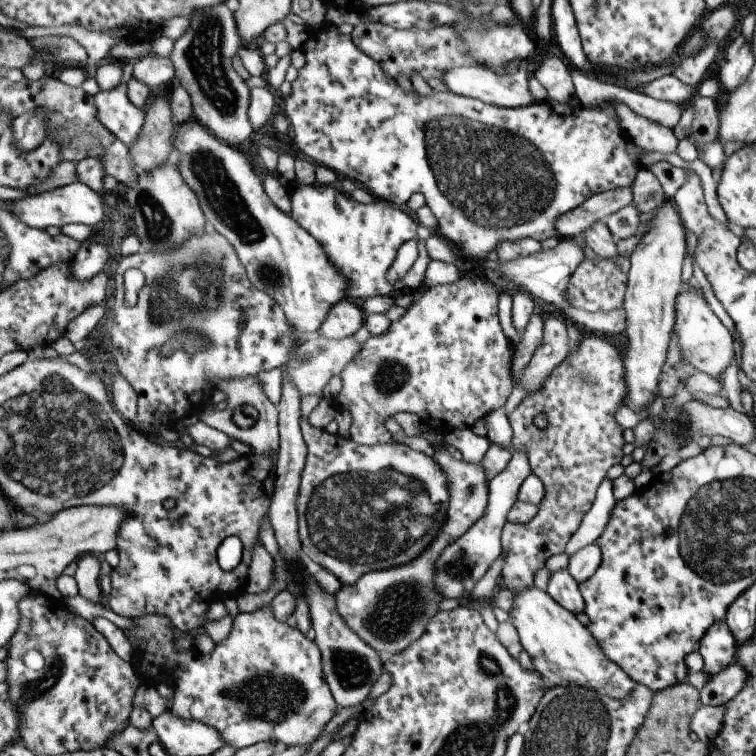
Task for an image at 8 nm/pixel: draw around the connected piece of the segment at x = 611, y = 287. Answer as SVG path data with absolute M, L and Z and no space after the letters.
M597 258L583 260L571 278L567 296L572 307L581 308L588 312L609 312L622 307L626 292L626 274L623 274L613 258Z

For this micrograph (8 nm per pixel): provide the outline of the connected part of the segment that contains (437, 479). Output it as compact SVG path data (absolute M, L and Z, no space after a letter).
M302 418L300 426L308 447L306 466L305 470L303 470L303 476L301 476L299 496L297 496L300 540L302 541L302 550L306 559L323 566L325 570L333 572L343 585L353 587L361 580L361 576L365 576L367 572L397 568L397 566L413 562L415 558L419 558L433 544L433 540L439 538L439 532L443 532L443 524L447 524L447 520L449 520L451 504L451 486L449 486L449 482L451 480L447 478L445 470L441 468L441 464L435 457L431 458L425 452L414 450L404 443L397 443L396 441L392 441L391 444L361 445L351 438L344 440L338 436L339 433L329 434L329 432L323 431L321 425L309 422L308 418Z

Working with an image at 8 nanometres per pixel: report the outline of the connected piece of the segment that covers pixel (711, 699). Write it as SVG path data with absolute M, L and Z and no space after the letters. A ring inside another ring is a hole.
M735 662L728 668L721 668L698 692L700 704L711 707L722 706L745 686L745 680L747 680L747 672L741 664Z

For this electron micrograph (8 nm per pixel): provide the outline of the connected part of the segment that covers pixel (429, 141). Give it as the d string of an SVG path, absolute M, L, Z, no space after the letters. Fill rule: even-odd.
M328 24L310 35L301 52L306 58L306 65L299 70L297 78L291 83L291 94L286 96L284 108L284 114L290 124L290 134L299 149L311 157L316 164L334 169L342 178L361 182L376 199L403 207L413 194L422 193L426 198L426 205L438 222L435 230L458 245L466 258L483 260L485 269L491 265L485 258L491 252L497 252L501 242L515 242L519 238L535 238L537 241L543 241L558 237L557 220L563 214L579 208L585 200L589 200L599 192L630 186L639 172L639 167L636 167L634 161L642 152L646 153L643 148L635 146L622 132L617 122L617 114L613 110L613 100L601 103L599 108L587 108L578 99L563 103L548 98L531 106L510 108L485 104L481 100L458 96L449 91L433 90L427 96L419 95L417 92L406 92L397 84L393 76L389 76L389 72L383 70L383 66L377 60L373 60L369 54L354 44L351 35L341 34L337 27Z

